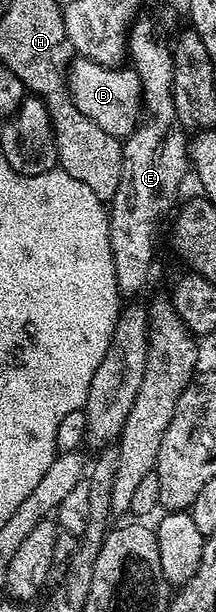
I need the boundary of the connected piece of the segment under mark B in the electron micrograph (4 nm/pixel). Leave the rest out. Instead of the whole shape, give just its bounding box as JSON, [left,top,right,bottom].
[67,56,143,139]

